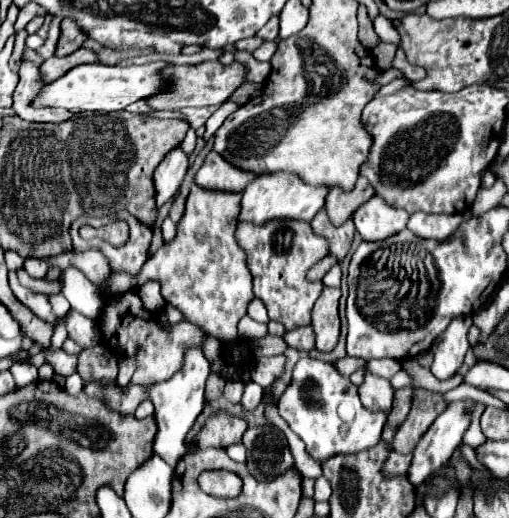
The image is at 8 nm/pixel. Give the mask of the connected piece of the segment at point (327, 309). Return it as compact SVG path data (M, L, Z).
M325 286L313 306L313 330L317 334L317 350L331 352L339 340L339 306L341 288Z

